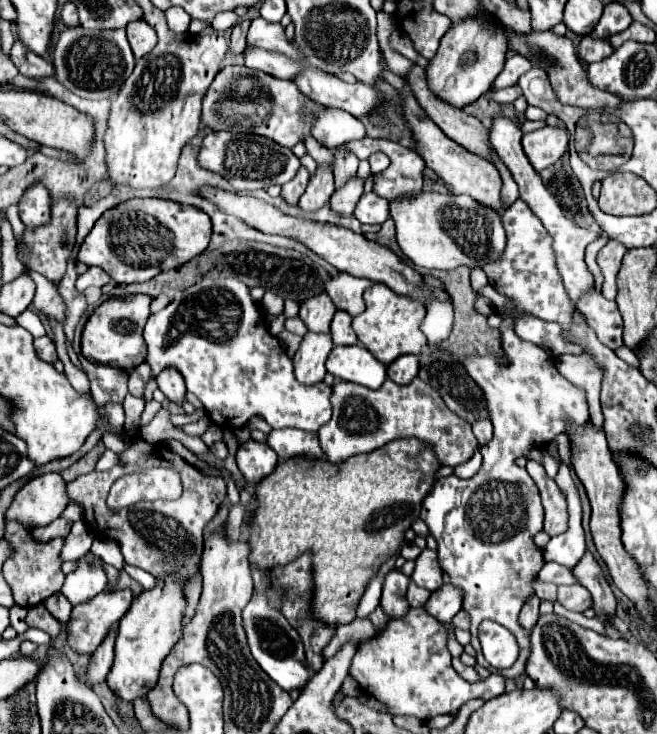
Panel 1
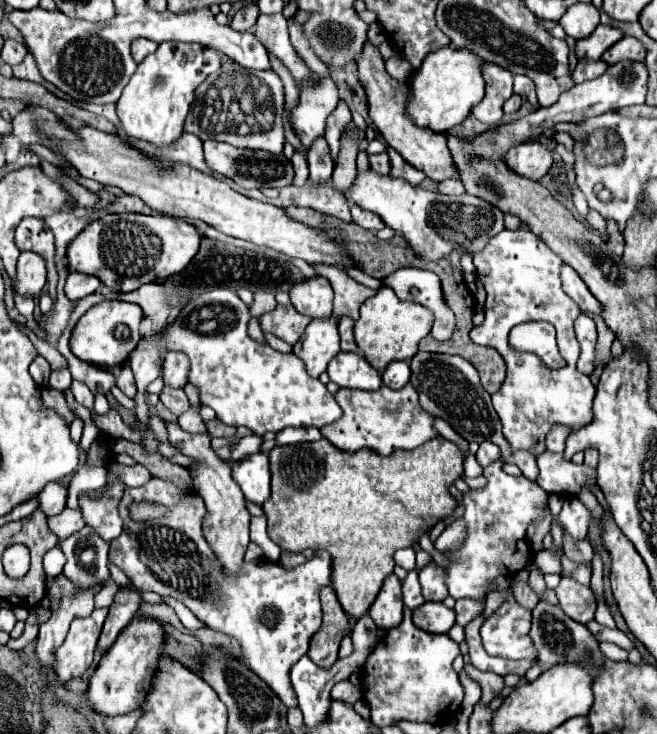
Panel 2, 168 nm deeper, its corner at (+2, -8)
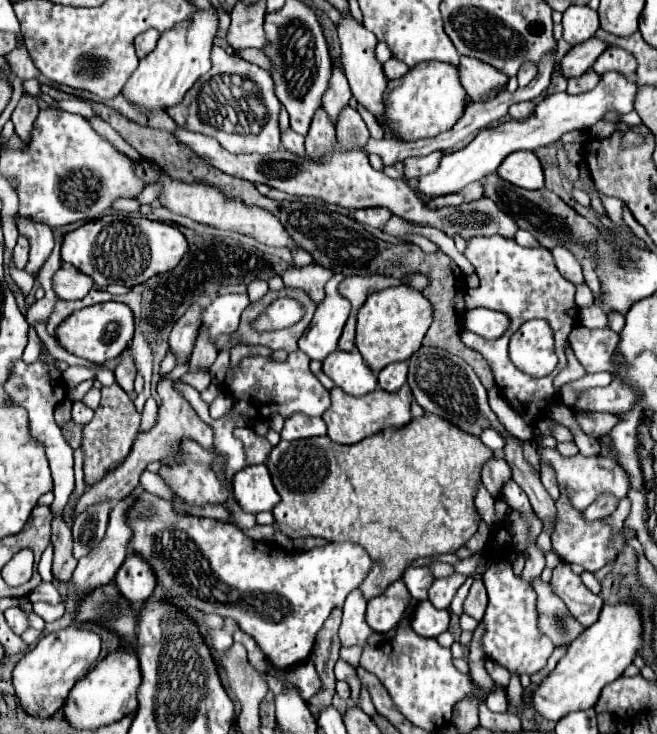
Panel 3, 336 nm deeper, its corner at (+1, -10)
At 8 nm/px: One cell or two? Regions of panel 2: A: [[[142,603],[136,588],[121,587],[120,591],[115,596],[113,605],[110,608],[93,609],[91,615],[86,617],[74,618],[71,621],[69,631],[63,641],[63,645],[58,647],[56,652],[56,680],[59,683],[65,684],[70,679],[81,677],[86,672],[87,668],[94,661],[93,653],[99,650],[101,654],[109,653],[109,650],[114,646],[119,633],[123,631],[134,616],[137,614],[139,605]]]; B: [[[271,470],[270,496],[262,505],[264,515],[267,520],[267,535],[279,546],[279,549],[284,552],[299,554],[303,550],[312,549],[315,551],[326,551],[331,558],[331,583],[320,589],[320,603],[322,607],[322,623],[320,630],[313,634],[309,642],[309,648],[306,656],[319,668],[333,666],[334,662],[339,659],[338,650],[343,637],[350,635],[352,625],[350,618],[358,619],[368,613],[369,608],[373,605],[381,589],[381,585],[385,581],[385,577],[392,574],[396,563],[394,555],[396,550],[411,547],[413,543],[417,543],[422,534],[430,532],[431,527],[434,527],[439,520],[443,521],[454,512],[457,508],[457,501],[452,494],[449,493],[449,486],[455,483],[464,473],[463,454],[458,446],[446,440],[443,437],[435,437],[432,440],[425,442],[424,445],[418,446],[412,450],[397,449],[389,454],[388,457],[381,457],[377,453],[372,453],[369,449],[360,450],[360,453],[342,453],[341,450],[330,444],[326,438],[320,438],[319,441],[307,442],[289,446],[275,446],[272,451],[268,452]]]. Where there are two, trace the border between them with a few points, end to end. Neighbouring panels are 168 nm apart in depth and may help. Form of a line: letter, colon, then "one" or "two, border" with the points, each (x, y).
A: two, border (108, 609), (96, 641), (96, 649)
B: two, border (330, 585), (341, 609), (350, 617)

